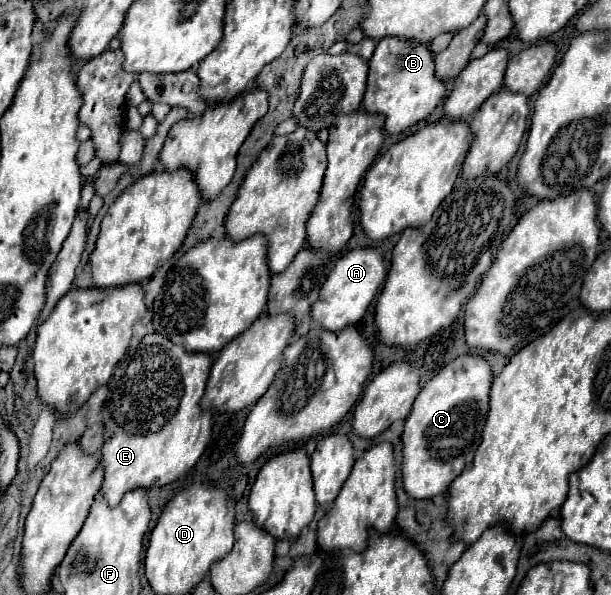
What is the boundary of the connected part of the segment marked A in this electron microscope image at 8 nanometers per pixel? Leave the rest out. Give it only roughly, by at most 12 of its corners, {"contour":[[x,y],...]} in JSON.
{"contour":[[354,248],[330,270],[312,318],[342,330],[386,278],[382,248]]}

